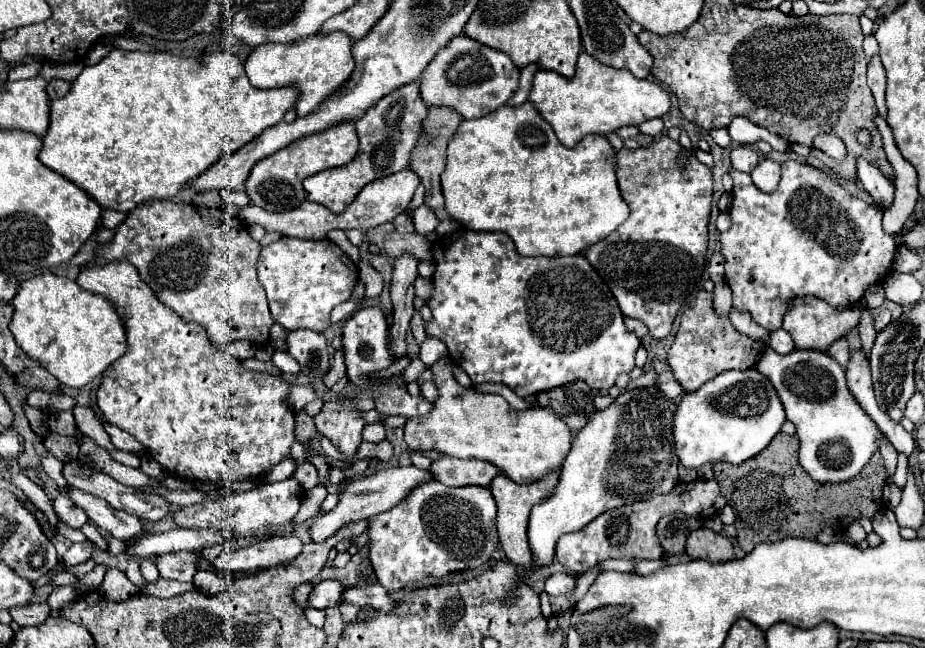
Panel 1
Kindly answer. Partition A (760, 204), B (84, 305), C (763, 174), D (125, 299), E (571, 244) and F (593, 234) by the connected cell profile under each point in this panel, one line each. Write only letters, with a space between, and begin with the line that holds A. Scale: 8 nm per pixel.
A
B
C
D
E F

